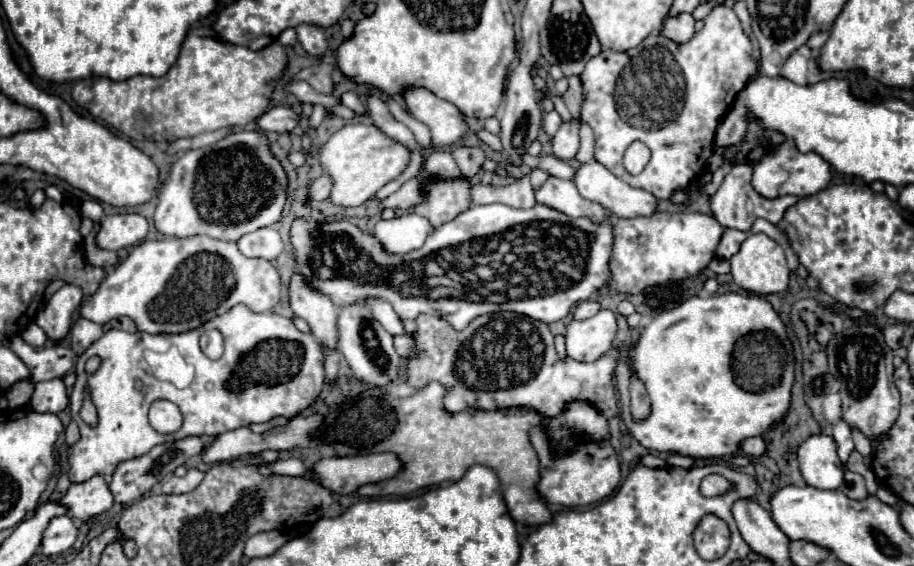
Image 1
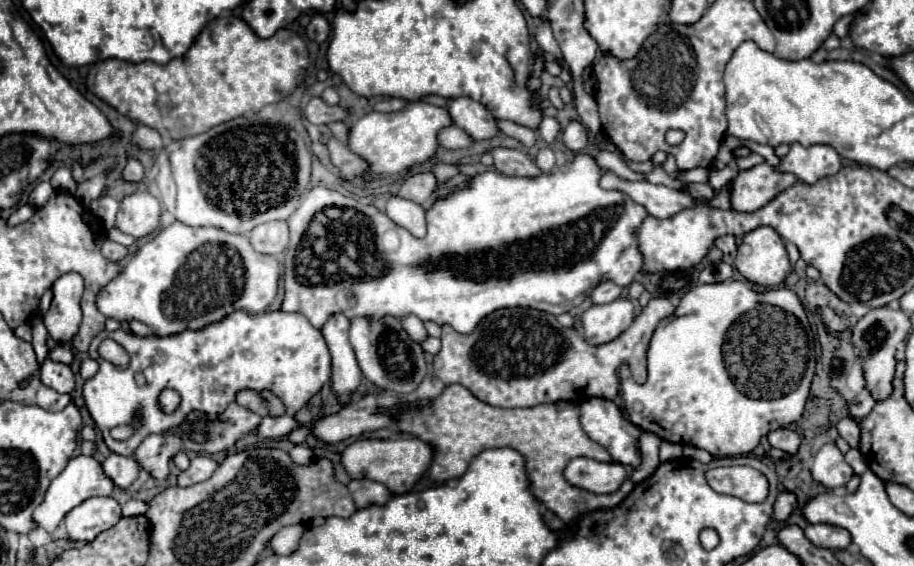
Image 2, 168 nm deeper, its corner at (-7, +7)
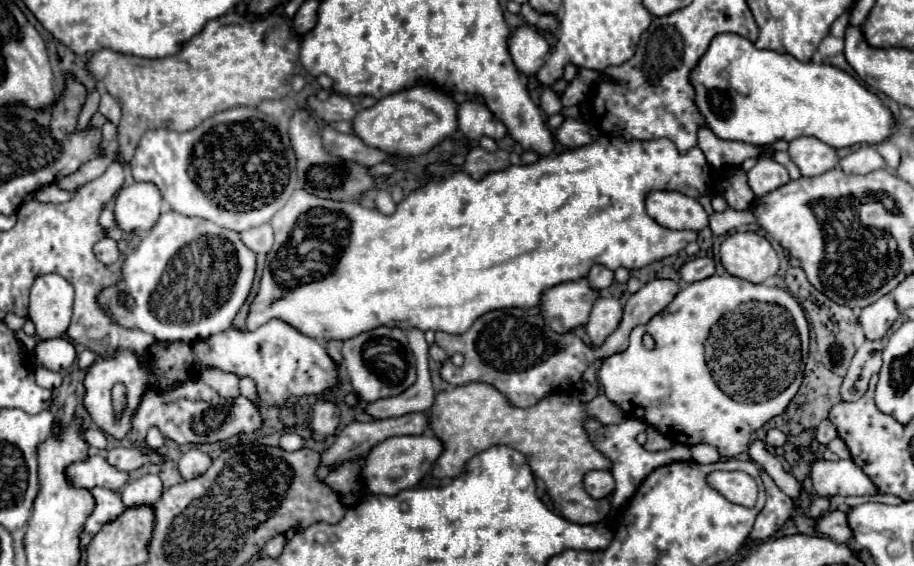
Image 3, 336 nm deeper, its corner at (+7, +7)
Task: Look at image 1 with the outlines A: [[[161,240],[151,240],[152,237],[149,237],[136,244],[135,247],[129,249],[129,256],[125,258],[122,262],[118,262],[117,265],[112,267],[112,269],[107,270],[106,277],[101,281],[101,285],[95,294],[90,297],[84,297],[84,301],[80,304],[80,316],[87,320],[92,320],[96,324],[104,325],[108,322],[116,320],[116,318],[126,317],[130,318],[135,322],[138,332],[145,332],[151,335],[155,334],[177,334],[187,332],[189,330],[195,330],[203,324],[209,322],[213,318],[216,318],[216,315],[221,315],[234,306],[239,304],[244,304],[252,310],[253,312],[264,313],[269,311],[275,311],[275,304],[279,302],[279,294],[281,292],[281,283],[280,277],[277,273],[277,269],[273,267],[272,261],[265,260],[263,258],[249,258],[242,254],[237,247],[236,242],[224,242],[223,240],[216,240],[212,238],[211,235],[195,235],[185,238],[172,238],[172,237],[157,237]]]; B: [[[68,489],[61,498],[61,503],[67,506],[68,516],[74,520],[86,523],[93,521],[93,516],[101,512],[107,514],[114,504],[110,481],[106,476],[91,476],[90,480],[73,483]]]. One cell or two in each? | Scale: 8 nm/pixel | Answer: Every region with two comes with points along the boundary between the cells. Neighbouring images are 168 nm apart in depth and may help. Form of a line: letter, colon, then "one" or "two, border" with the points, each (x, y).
A: one
B: one

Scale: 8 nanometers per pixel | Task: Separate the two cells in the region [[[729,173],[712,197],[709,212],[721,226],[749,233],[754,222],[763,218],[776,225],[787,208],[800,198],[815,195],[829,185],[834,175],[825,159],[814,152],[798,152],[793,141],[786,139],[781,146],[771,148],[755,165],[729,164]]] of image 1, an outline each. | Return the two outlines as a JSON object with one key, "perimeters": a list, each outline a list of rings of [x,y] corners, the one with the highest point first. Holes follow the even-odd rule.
{"perimeters":[[[[786,139],[781,146],[771,148],[754,165],[752,183],[756,192],[767,199],[781,196],[805,196],[815,195],[829,185],[834,175],[833,169],[825,159],[814,152],[798,152],[793,141]]],[[[729,164],[729,168],[729,173],[725,176],[717,192],[708,198],[708,201],[711,201],[711,209],[708,208],[709,212],[725,229],[732,228],[749,233],[754,222],[759,218],[768,220],[771,224],[776,225],[783,218],[787,208],[790,208],[800,200],[798,196],[790,195],[774,199],[767,199],[765,196],[761,196],[759,192],[755,191],[752,183],[754,172],[754,165],[752,164]]]]}

